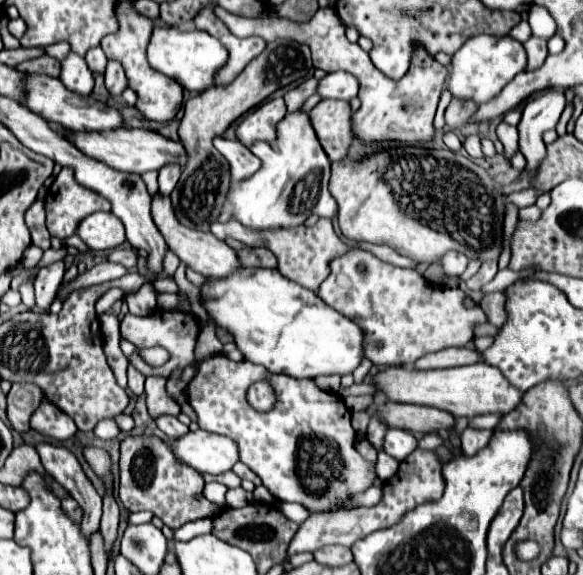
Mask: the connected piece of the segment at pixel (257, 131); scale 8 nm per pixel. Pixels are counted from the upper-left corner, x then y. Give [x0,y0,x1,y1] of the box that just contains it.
[236,99,286,147]

